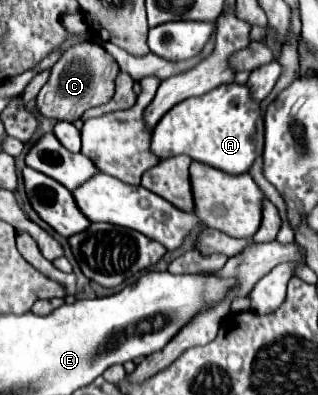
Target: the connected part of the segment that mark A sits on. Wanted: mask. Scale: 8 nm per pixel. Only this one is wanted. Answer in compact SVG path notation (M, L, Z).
M223 84L203 96L187 98L171 108L153 128L151 150L159 158L187 154L197 162L215 166L229 174L247 172L263 152L263 114L261 102L253 100L243 84Z

